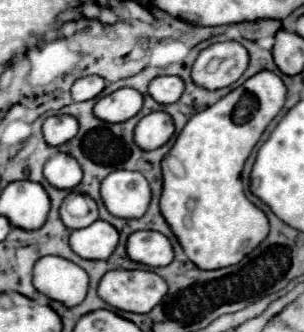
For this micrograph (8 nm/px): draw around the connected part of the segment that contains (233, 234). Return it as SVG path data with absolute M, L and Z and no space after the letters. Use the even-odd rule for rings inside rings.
M263 70L207 110L197 112L177 136L177 142L165 158L167 162L161 164L161 214L183 246L187 258L201 270L219 270L241 262L269 232L267 216L253 206L243 192L241 170L263 130L279 114L283 104L283 80L277 74Z

